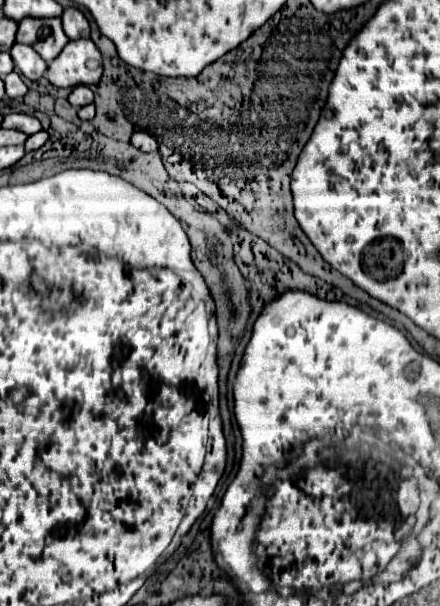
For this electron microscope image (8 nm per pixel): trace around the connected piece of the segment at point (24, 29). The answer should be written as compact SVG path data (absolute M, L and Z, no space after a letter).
M60 17L52 19L22 19L18 23L18 33L16 33L18 43L28 43L30 47L36 49L36 53L50 63L60 55L64 45L68 43L68 37L62 31L62 21Z

